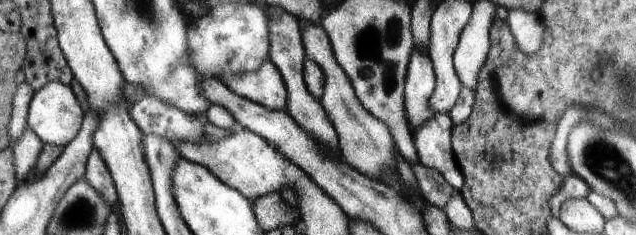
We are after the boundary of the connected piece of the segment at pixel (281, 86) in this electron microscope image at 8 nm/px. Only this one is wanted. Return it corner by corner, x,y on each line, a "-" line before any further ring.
268,57
252,72
245,72
242,76
229,76
219,81
234,94
253,100
270,110
285,110
289,103
285,79
279,73
278,66

